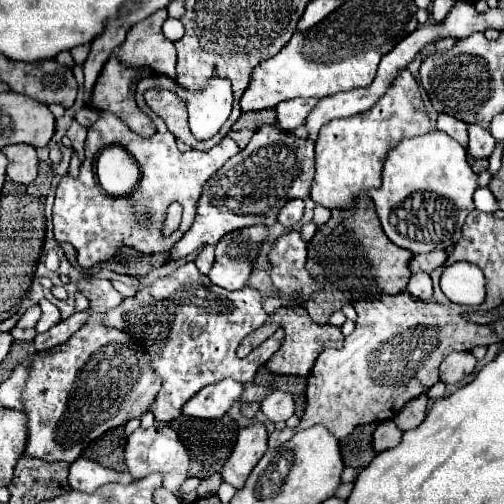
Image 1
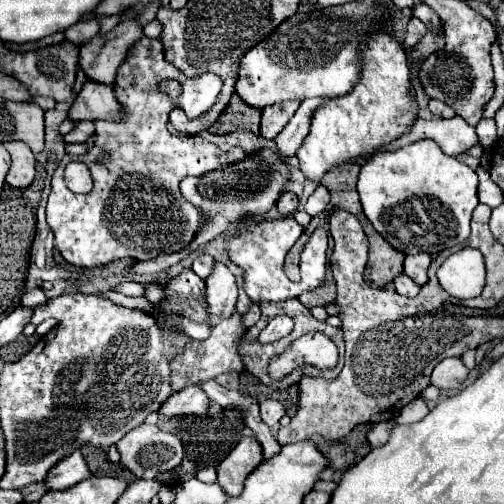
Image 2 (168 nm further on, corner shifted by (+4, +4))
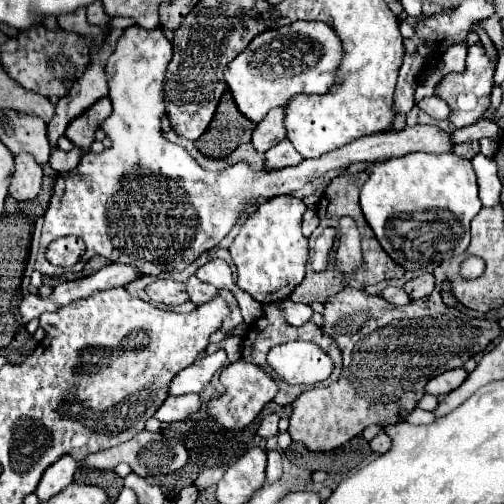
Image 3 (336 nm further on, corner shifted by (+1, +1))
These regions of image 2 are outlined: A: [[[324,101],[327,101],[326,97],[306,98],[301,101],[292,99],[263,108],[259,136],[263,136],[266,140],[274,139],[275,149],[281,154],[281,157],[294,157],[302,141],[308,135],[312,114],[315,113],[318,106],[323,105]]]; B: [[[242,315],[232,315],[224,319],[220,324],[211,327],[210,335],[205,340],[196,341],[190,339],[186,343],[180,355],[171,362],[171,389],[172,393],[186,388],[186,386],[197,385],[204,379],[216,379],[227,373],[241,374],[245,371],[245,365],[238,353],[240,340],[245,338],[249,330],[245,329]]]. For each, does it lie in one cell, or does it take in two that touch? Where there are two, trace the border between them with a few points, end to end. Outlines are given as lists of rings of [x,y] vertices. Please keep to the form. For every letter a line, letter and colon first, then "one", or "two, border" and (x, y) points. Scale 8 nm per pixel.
A: two, border (301, 101), (288, 120), (275, 138)
B: one

